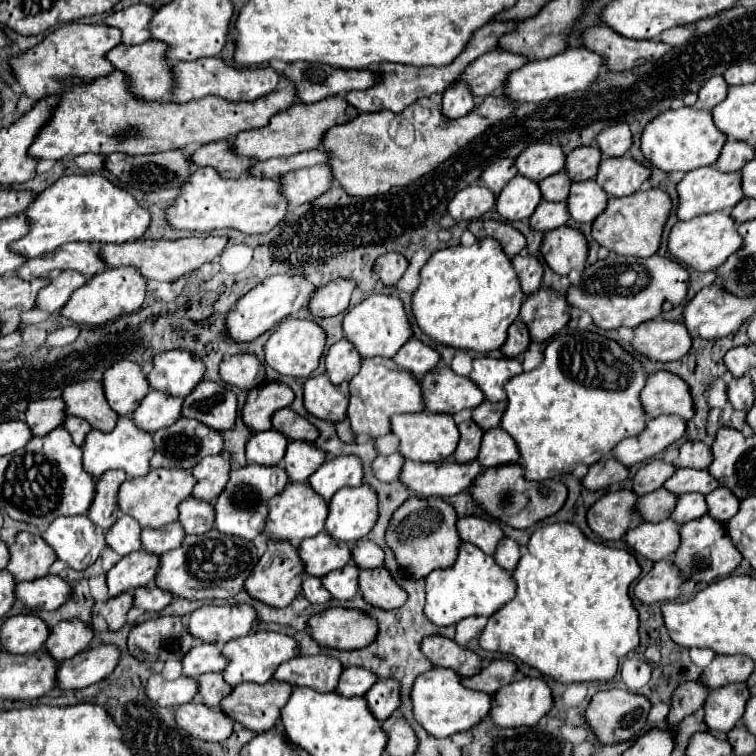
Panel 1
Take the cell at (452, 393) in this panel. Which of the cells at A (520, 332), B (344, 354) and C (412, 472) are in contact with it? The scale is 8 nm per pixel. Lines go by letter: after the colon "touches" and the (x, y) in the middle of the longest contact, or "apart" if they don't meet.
A: apart
B: apart
C: apart

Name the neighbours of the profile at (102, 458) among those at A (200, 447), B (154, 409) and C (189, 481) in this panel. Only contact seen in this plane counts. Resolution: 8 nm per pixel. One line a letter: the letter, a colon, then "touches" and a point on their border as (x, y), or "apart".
A: touches (154, 451)
B: touches (139, 426)
C: touches (140, 476)

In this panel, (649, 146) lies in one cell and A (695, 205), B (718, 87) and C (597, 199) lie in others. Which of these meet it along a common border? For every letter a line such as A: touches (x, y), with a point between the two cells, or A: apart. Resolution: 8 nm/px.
A: touches (698, 167)
B: touches (702, 108)
C: apart

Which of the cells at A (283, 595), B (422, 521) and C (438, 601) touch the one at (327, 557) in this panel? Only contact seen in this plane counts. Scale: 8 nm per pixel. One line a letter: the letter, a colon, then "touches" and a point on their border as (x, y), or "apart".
A: touches (301, 558)
B: apart
C: apart

